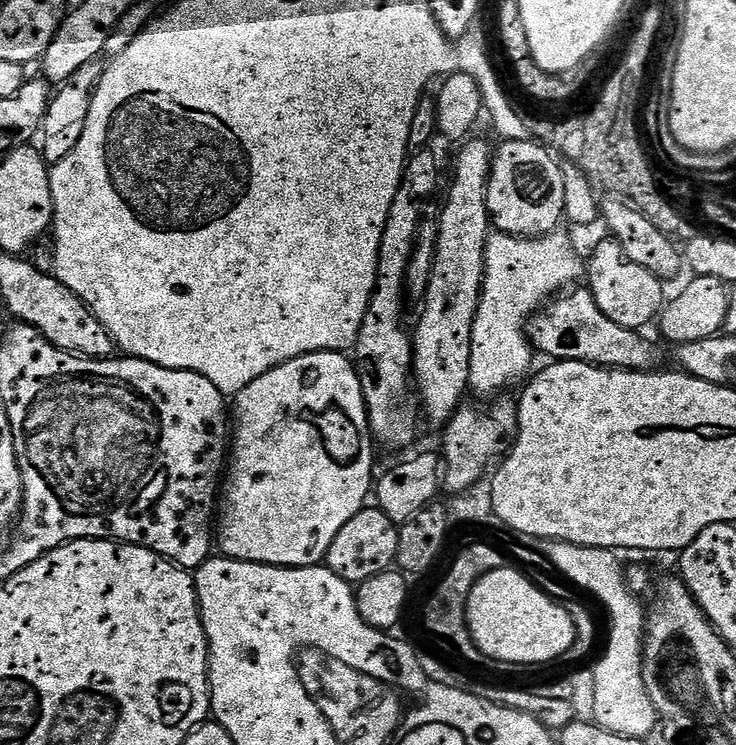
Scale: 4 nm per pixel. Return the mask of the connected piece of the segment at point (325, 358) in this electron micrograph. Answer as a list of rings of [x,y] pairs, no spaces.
[[[311,352],[302,354],[250,382],[234,397],[234,435],[230,440],[230,459],[226,464],[226,475],[222,480],[222,503],[218,508],[218,527],[214,540],[219,551],[231,560],[245,560],[255,564],[276,564],[280,568],[311,568],[319,565],[327,557],[330,542],[365,507],[367,498],[374,488],[372,476],[372,431],[368,428],[368,411],[360,385],[360,375],[356,373],[355,363],[342,352]]]

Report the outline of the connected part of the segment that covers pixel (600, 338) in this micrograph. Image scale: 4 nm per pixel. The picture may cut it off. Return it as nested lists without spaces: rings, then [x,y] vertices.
[[[584,286],[573,287],[547,301],[529,319],[526,331],[533,349],[539,355],[541,352],[542,355],[549,356],[547,359],[552,362],[573,360],[574,362],[596,364],[600,368],[624,368],[627,372],[654,372],[665,367],[663,350],[658,345],[651,344],[637,329],[618,326],[618,322],[610,322],[610,318],[606,318],[606,314],[598,310],[592,293]]]

